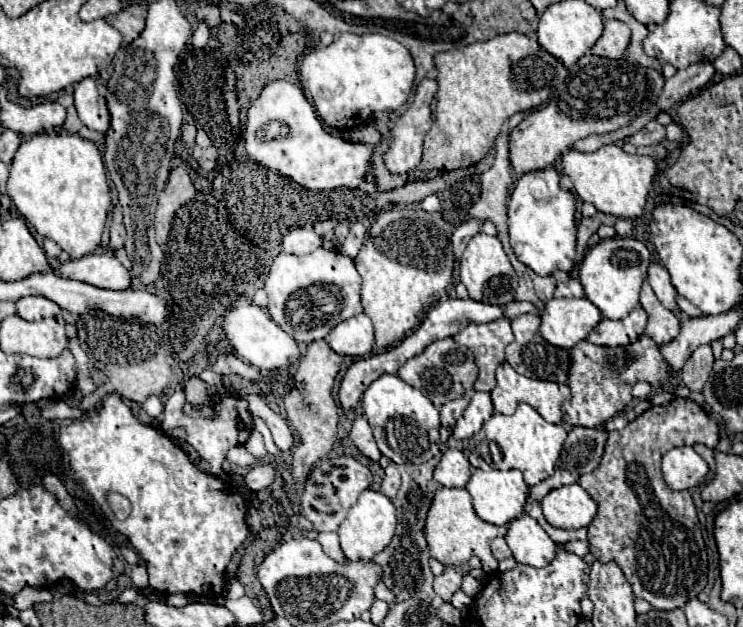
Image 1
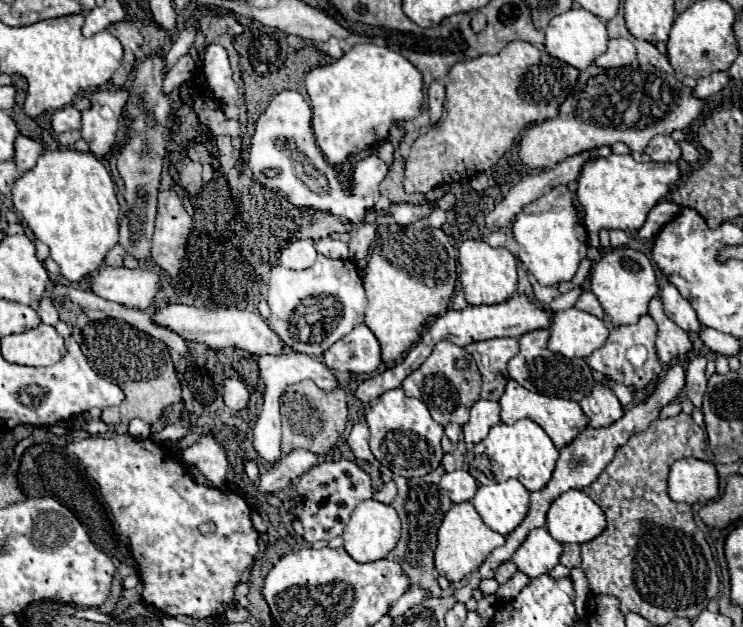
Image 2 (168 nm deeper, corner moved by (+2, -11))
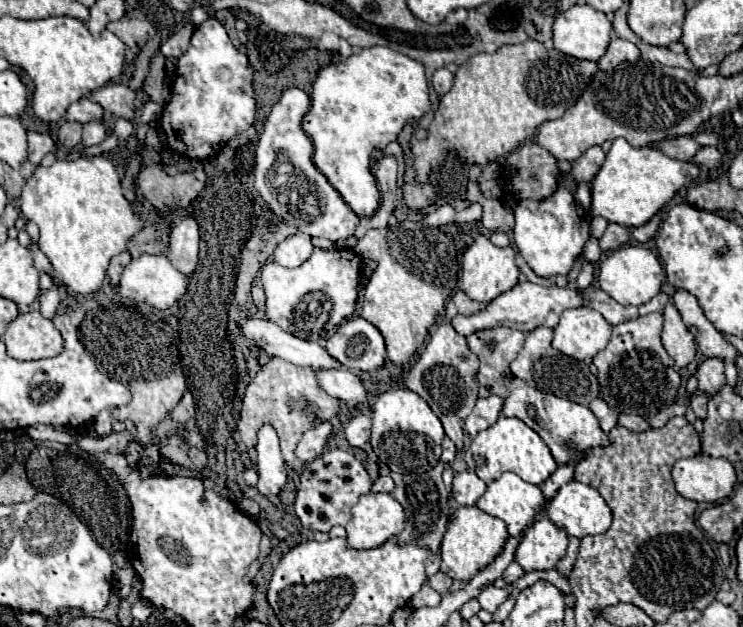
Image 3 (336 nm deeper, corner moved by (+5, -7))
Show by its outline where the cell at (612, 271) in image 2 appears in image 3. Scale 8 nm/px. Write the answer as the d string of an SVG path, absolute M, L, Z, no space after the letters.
M622 246L622 248L610 252L602 260L598 282L600 282L600 288L606 294L610 294L618 304L640 306L660 292L662 282L664 282L664 270L654 252L650 252L642 246Z

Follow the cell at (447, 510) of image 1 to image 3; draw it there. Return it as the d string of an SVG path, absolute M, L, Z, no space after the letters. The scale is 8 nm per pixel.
M460 506L454 514L454 520L448 524L448 530L442 540L442 566L440 572L448 574L454 580L468 582L472 580L486 564L494 562L494 556L502 552L502 544L510 538L506 524L486 512L482 512L478 506Z

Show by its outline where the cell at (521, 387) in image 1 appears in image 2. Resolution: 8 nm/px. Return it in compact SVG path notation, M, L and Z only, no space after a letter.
M509 380L509 382L507 382L505 392L503 392L499 404L501 404L501 422L505 422L505 424L515 424L515 422L521 420L521 418L531 418L531 420L535 420L535 422L549 434L549 438L553 440L553 444L555 444L557 448L569 444L569 442L585 428L585 424L587 424L587 418L585 418L581 406L579 406L577 402L529 392L529 390L525 390L523 386L519 386L515 380Z

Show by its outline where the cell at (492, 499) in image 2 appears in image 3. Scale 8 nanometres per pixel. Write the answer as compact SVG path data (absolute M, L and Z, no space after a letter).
M504 472L498 480L488 484L488 490L484 492L484 496L478 500L476 504L480 510L484 510L490 516L496 516L500 520L504 520L508 524L508 532L510 536L520 536L528 526L532 526L536 522L536 518L540 516L542 508L546 506L546 498L542 496L542 490L536 484L524 482L520 476L516 476L514 472Z

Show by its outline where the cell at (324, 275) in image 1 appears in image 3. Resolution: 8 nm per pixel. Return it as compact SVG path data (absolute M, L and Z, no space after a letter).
M314 248L312 256L298 268L284 268L276 262L266 264L260 274L266 292L266 318L296 338L322 340L356 310L360 262L362 258L352 250Z

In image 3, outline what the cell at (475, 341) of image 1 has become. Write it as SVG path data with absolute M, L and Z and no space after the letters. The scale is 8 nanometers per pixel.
M488 328L488 330L478 330L468 336L468 346L480 360L480 370L478 370L480 396L492 396L492 394L496 394L500 398L508 396L508 392L510 392L508 382L512 380L510 362L522 350L524 340L526 340L526 334L516 328Z

